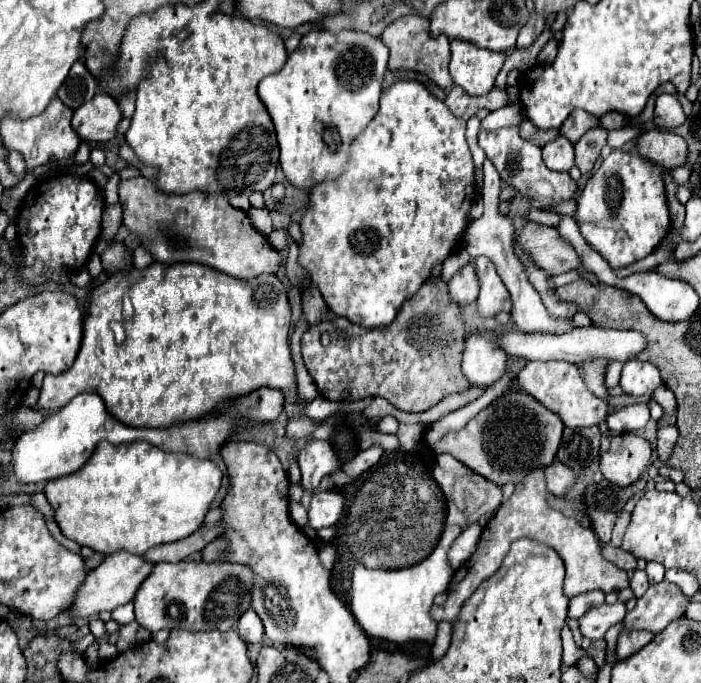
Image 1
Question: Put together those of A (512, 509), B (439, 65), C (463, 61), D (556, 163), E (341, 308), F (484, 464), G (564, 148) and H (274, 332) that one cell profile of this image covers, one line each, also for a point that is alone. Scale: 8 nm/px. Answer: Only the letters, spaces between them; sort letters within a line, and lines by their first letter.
A
B
C
D G
E
F
H

